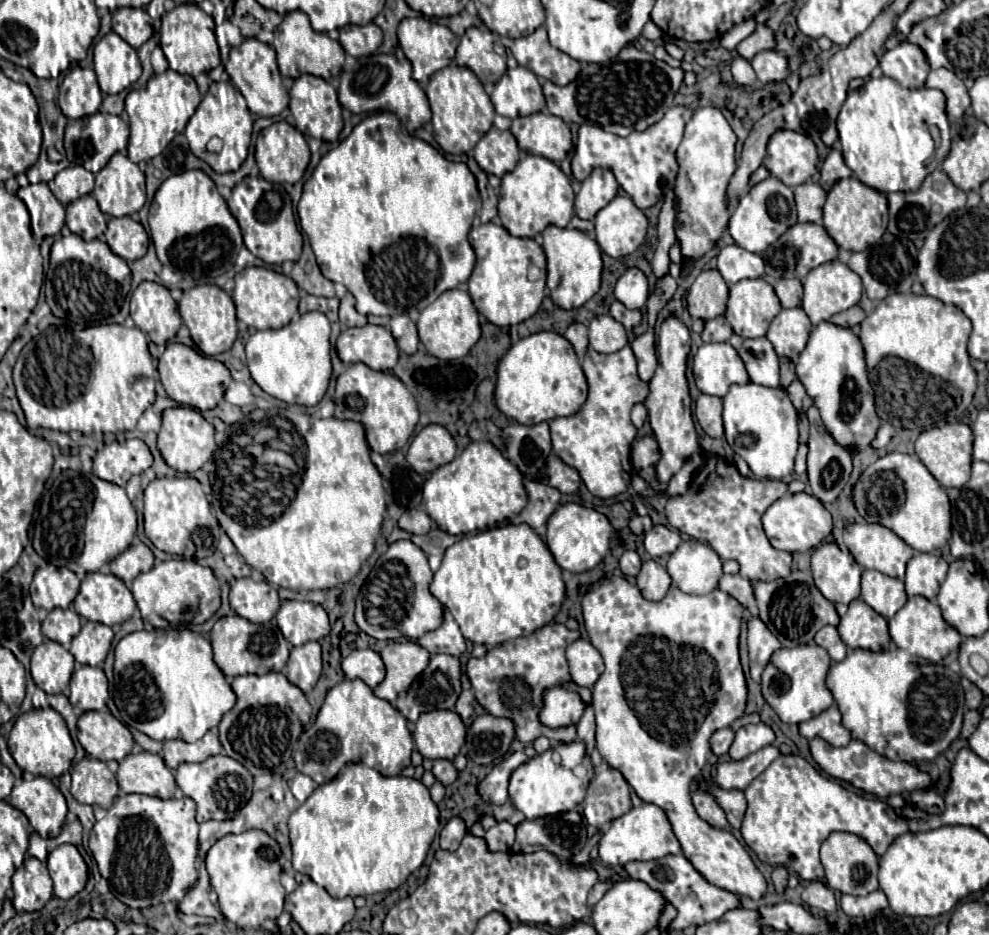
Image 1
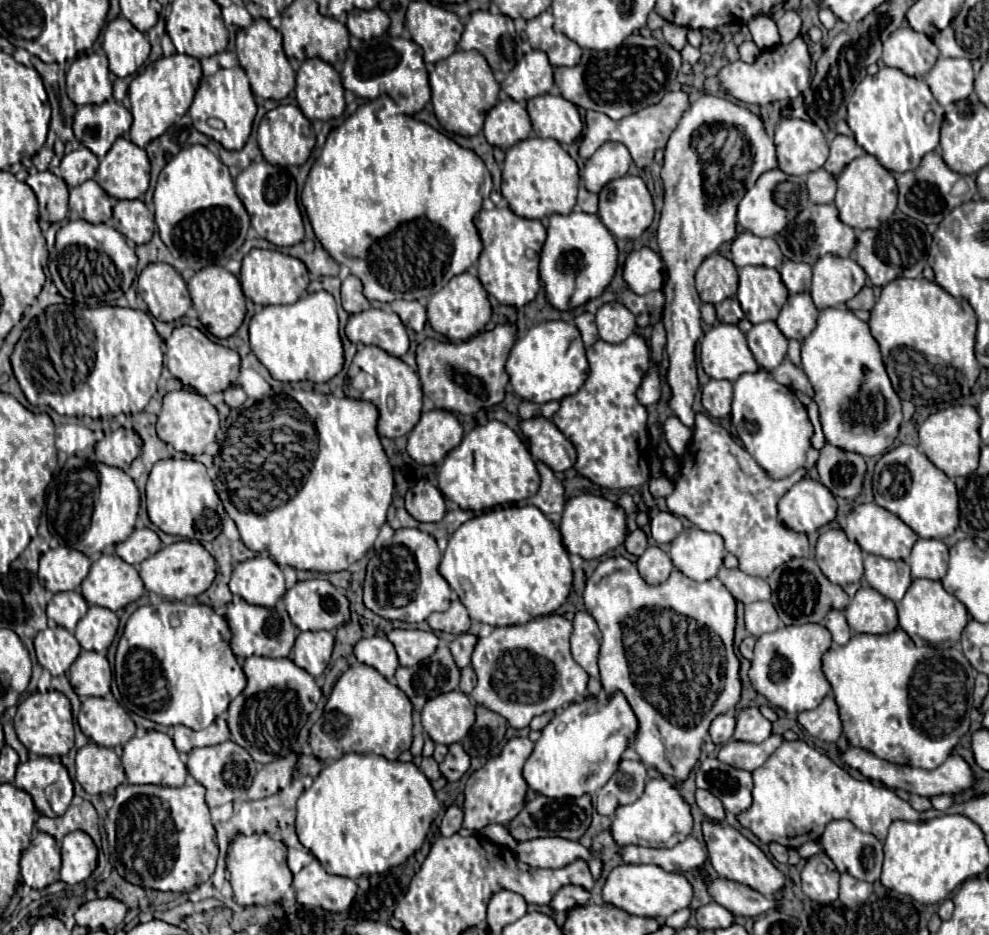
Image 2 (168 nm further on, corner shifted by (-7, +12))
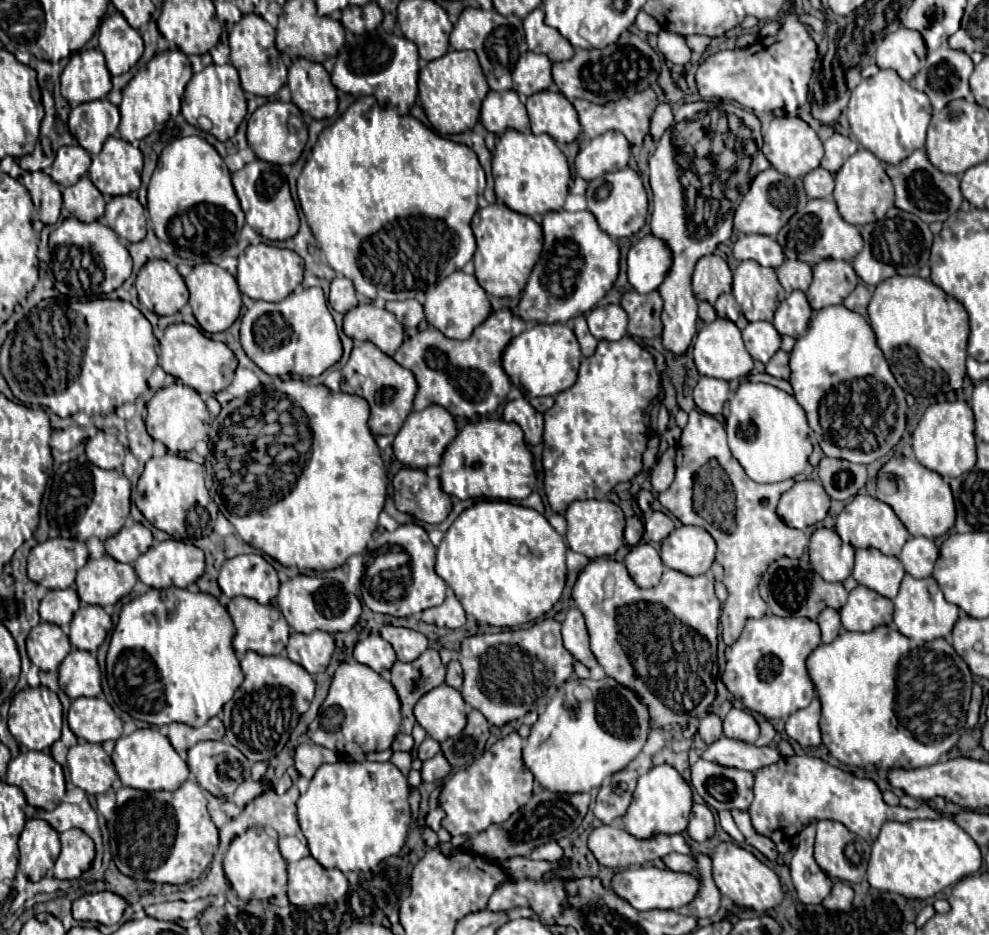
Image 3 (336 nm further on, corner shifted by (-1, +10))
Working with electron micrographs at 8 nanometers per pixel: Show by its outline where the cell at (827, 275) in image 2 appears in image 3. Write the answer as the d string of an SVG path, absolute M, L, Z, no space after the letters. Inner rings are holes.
M824 259L824 263L814 265L814 279L806 295L814 309L822 309L830 305L840 305L852 293L856 285L858 285L858 275L850 263L840 263L836 259Z

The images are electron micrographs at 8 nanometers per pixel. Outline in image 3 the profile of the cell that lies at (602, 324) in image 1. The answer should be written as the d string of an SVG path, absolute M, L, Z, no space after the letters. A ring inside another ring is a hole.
M620 305L596 307L586 315L586 321L598 341L620 341L628 327L628 315Z

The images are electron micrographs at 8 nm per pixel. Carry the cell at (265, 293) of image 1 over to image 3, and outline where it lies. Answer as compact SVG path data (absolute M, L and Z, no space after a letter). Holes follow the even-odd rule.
M258 243L246 247L246 251L238 257L238 287L250 299L264 299L270 303L278 303L288 297L300 283L304 273L304 261L298 253L282 247L274 247L268 243Z

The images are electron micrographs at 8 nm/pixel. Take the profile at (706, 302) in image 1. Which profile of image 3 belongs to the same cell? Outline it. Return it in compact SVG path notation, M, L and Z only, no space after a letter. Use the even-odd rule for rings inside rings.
M706 255L696 263L692 279L698 301L714 303L722 293L732 289L732 273L728 263L718 255Z

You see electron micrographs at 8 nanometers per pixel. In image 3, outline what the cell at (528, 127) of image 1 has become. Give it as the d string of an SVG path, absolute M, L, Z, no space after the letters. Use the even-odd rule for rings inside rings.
M540 91L526 99L530 127L534 135L548 133L558 143L570 143L580 135L574 105L558 91Z

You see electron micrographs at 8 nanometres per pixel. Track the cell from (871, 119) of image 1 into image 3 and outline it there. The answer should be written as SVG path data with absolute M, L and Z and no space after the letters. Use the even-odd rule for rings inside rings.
M882 69L864 79L852 91L848 103L848 123L856 141L884 163L900 163L900 159L906 159L912 151L924 147L930 113L932 107L928 97L902 81L892 69Z

